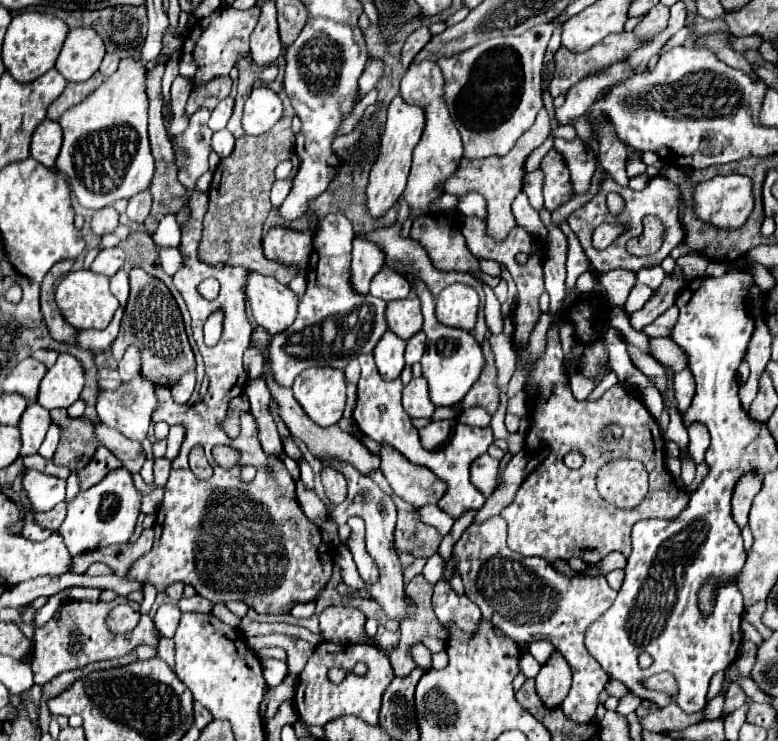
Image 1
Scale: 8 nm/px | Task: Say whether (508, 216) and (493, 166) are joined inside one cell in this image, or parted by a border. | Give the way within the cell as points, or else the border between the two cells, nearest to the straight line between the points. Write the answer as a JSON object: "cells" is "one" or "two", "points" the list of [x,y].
{"cells":"one","points":[[501,191]]}

